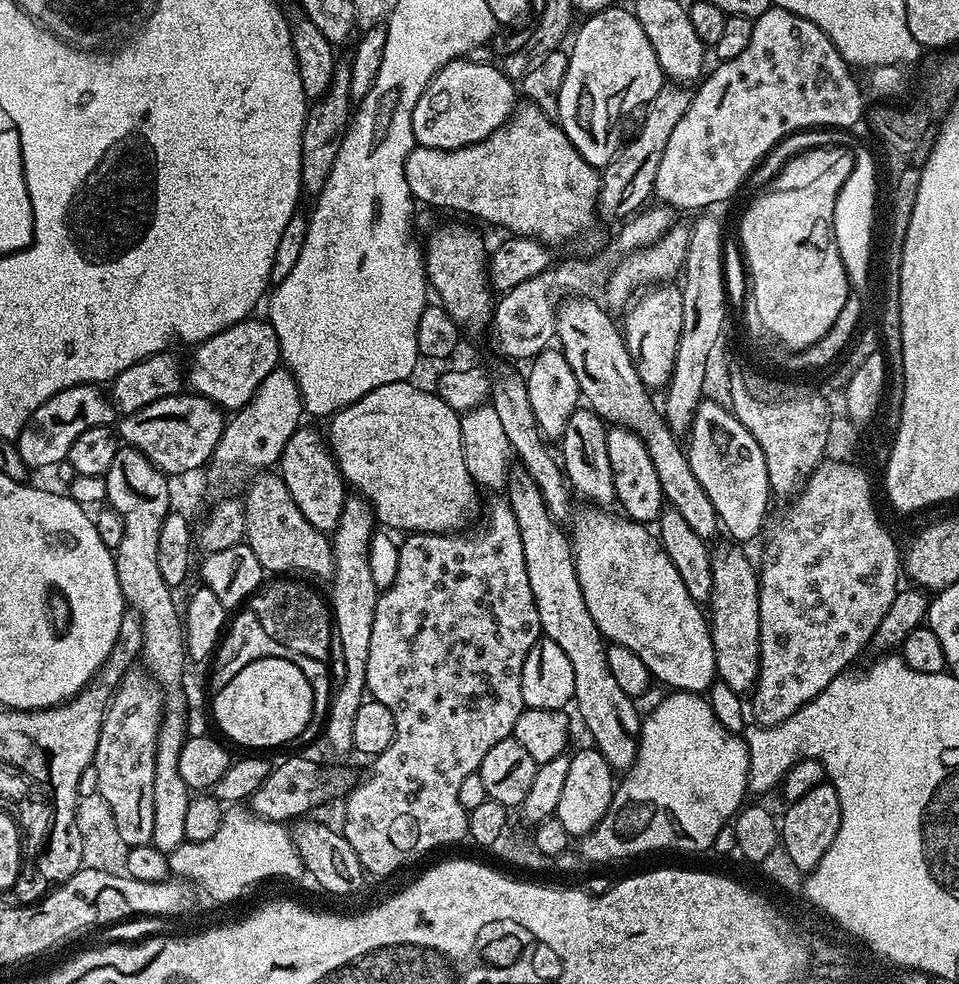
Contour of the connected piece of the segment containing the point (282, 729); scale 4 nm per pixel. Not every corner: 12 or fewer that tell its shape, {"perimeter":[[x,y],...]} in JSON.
{"perimeter":[[288,658],[242,666],[211,698],[244,750],[299,741],[308,684]]}

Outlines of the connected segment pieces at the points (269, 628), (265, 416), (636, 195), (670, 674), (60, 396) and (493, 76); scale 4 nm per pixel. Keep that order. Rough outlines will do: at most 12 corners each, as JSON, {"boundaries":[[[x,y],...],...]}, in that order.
{"boundaries":[[[300,578],[269,579],[250,611],[289,653],[327,661],[330,604]],[[277,366],[227,417],[207,491],[235,497],[279,465],[304,415]],[[665,83],[640,133],[602,170],[599,207],[620,222],[649,203],[692,92]],[[570,520],[594,626],[669,689],[717,679],[710,620],[659,539]],[[103,387],[54,394],[15,443],[29,470],[67,461],[78,434],[111,425]],[[450,61],[412,115],[419,147],[477,144],[512,117],[496,64]]]}

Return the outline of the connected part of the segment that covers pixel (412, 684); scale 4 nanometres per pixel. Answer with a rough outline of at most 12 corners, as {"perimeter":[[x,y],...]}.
{"perimeter":[[417,532],[366,688],[394,738],[342,831],[388,876],[468,835],[525,710],[522,534]]}

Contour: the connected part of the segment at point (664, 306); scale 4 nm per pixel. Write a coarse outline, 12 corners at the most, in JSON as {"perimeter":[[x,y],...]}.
{"perimeter":[[649,287],[623,313],[622,331],[649,390],[672,377],[682,294]]}

